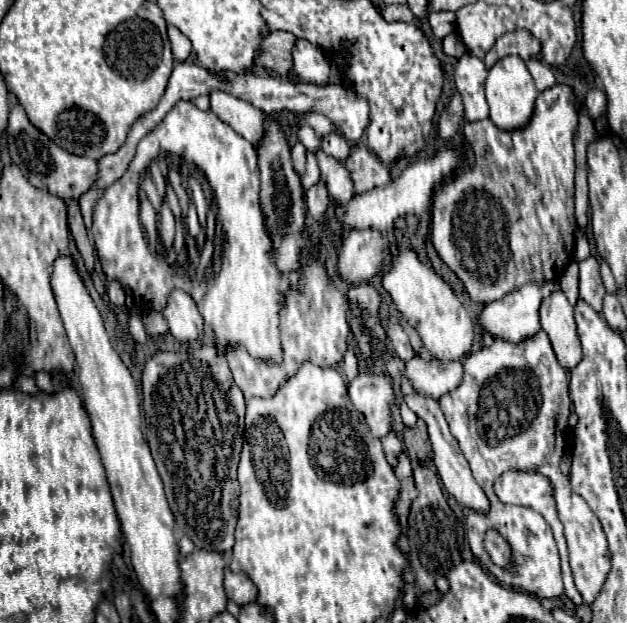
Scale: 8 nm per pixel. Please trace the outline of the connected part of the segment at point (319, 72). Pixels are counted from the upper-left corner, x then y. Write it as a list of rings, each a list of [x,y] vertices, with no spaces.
[[[297,39],[292,51],[294,58],[294,72],[310,84],[324,84],[330,72],[330,60],[326,58],[326,52],[314,46],[312,52],[302,52],[302,39]]]

